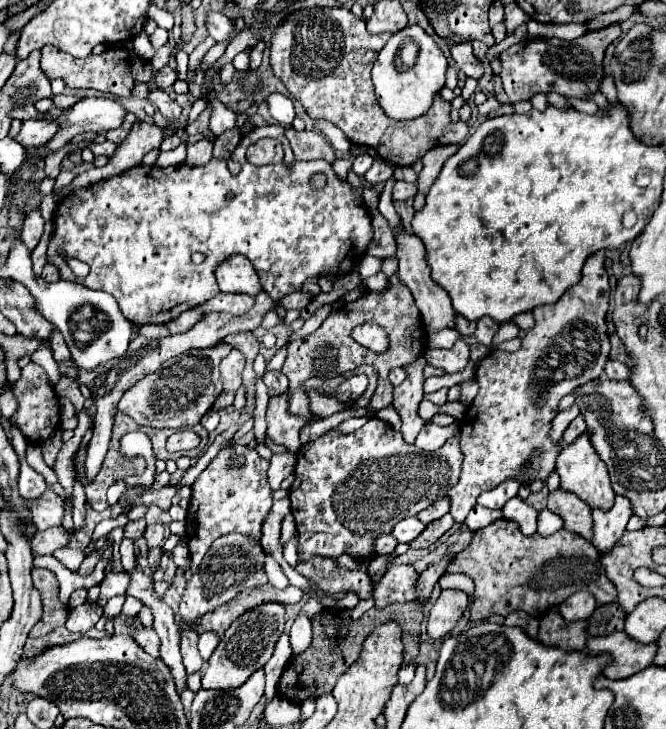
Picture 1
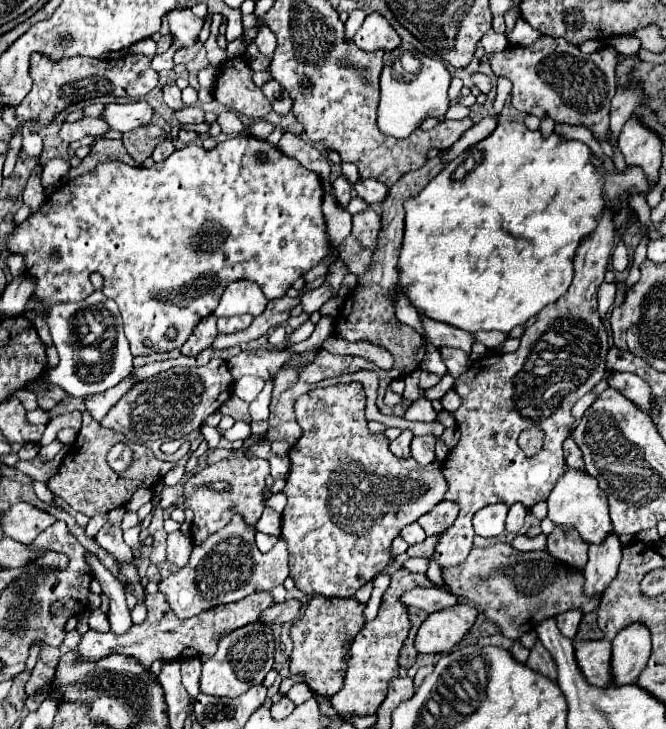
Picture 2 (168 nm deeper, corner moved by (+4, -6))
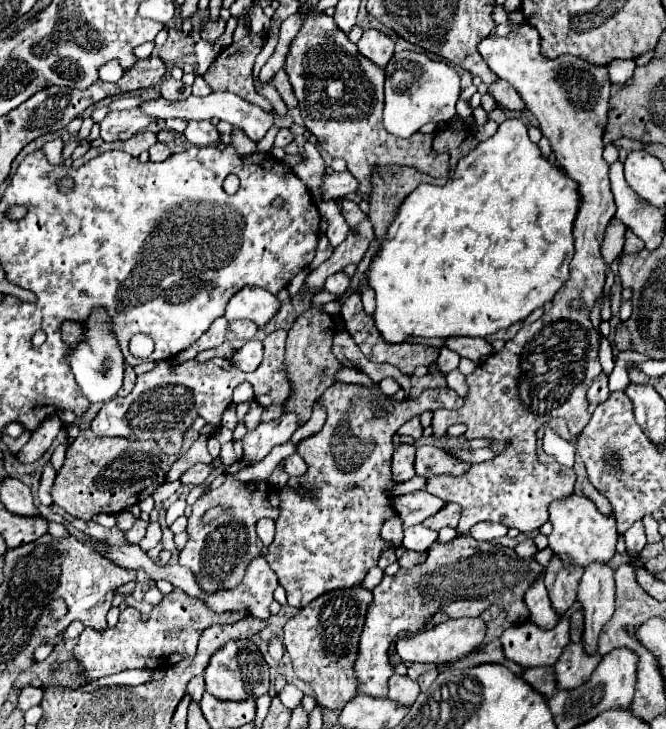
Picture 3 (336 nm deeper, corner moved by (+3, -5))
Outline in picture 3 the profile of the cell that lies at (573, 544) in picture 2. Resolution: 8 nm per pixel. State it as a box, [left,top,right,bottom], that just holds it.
[544,555,584,617]

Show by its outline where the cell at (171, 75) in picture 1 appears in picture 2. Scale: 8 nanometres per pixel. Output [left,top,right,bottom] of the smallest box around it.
[163,82,185,110]

